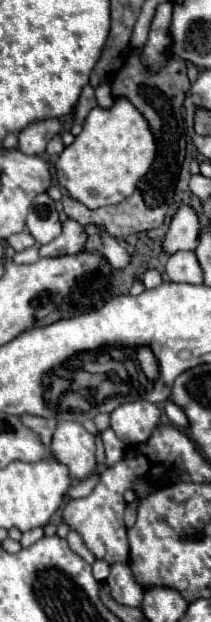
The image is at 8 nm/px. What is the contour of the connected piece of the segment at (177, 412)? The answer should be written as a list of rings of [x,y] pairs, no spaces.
[[[167,401],[167,405],[165,405],[165,413],[167,413],[169,421],[171,421],[177,429],[185,429],[185,427],[187,427],[187,417],[185,417],[183,409],[181,409],[181,407],[177,407],[175,403]]]

